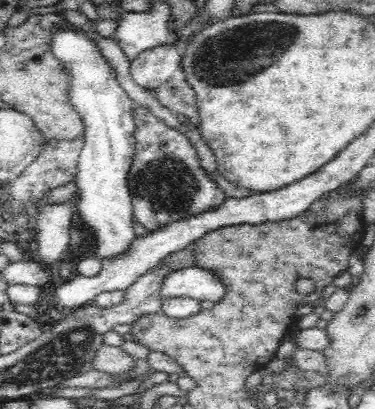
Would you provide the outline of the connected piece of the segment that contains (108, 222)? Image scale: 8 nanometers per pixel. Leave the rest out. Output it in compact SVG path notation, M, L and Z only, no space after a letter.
M62 18L62 21L64 23L61 24L61 26L54 26L52 28L52 34L48 36L48 50L50 53L52 53L52 56L56 57L57 64L60 64L60 68L62 68L62 71L64 71L65 74L65 90L64 90L64 98L66 100L66 103L68 103L68 108L74 109L78 115L80 115L80 120L82 123L84 123L84 132L83 136L85 137L85 141L82 147L82 150L79 154L79 161L77 164L78 172L77 172L77 179L75 180L79 200L77 203L77 221L82 226L82 228L90 229L92 231L94 241L94 257L97 257L98 259L104 259L104 258L111 258L112 256L124 253L128 248L129 245L134 241L134 238L136 236L133 228L133 206L132 206L132 195L131 190L128 184L128 173L131 169L134 155L136 154L135 151L135 126L134 121L132 118L132 108L134 106L134 102L124 89L122 89L122 86L118 83L118 80L116 79L116 73L114 72L114 69L112 69L112 66L110 65L110 62L104 58L102 55L102 52L100 52L100 48L96 46L96 42L88 36L88 34L85 34L82 32L82 30L79 30L75 27L75 24L68 23L64 18Z

